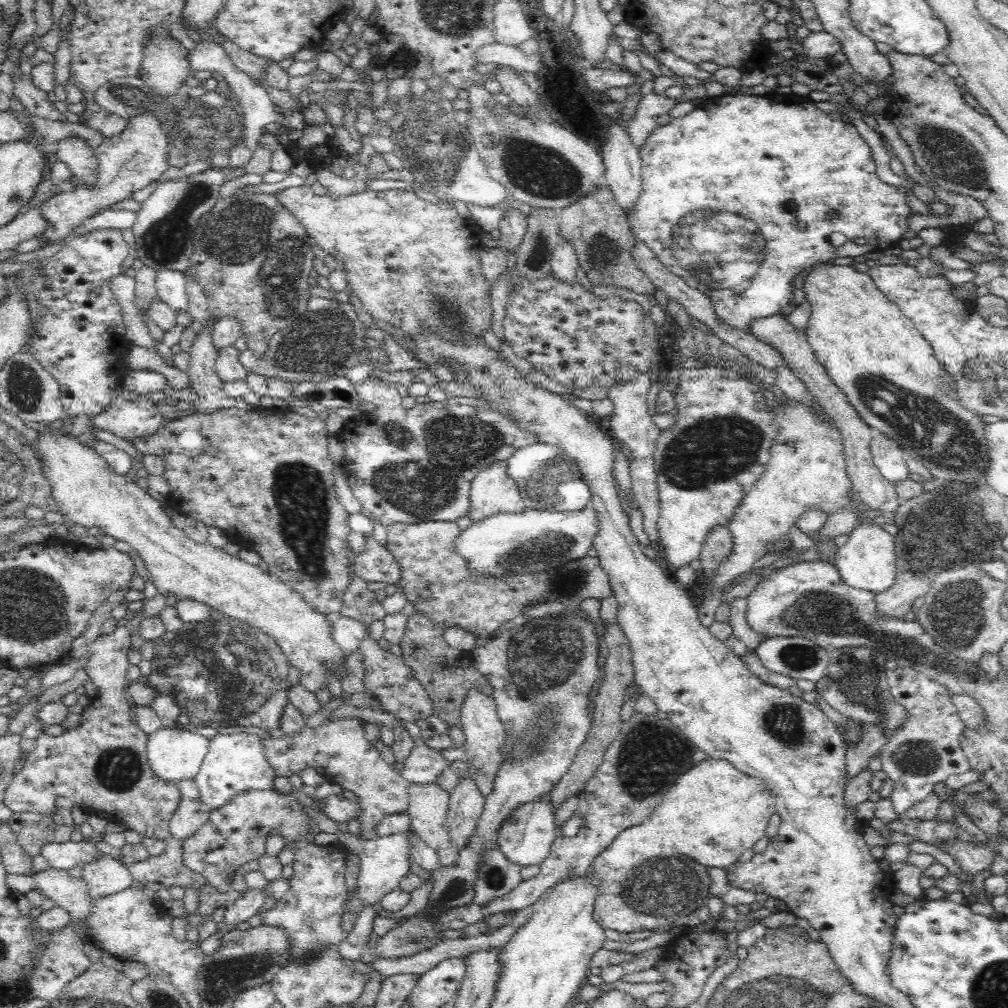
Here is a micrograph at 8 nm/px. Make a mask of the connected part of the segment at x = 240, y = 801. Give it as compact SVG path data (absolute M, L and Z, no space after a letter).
M246 790L226 802L224 806L211 810L208 822L204 824L195 834L183 841L183 863L194 872L202 874L212 886L219 892L226 892L228 888L228 878L230 872L235 872L242 864L257 860L266 853L267 837L274 831L278 833L286 844L294 842L298 836L306 834L310 830L312 818L304 812L300 802L288 793L274 792L272 790Z

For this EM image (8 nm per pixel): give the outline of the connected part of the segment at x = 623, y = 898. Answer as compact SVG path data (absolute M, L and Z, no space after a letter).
M714 758L702 760L700 764L696 764L696 766L690 768L686 774L682 774L682 776L676 779L674 786L671 786L670 790L662 796L662 800L660 800L658 806L656 806L654 812L652 812L646 822L624 830L608 848L604 849L604 852L597 855L596 858L593 858L589 866L587 880L589 880L593 886L597 886L597 893L594 896L594 920L604 930L611 928L612 930L618 930L622 935L627 932L640 932L641 930L658 930L660 926L668 926L669 924L684 924L688 915L706 903L706 900L708 901L712 896L712 894L708 893L708 891L712 889L710 887L712 879L706 872L706 867L717 866L727 868L732 862L739 860L745 850L753 848L754 845L765 837L770 818L776 813L776 801L772 791L762 779L752 778L750 775L739 772L728 760Z

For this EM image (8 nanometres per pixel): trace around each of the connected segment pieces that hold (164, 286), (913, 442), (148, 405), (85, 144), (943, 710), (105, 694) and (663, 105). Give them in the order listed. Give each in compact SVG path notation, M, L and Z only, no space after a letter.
M174 270L158 272L155 279L157 296L176 313L188 308L186 284L184 272Z
M815 264L804 280L804 294L812 310L805 330L808 343L829 380L846 395L862 420L873 431L895 440L907 455L915 455L915 459L922 462L939 483L966 479L978 482L979 487L985 486L983 472L987 467L987 446L984 433L987 424L981 420L980 414L963 408L949 396L947 386L951 385L951 377L940 369L930 343L899 306L884 296L867 273L858 272L850 266Z
M126 395L114 397L104 412L92 418L92 424L124 440L146 438L162 426L161 416L151 401L145 396L132 400Z
M77 136L64 138L55 147L57 160L67 164L71 176L74 176L85 188L94 188L98 184L95 148L94 143Z
M898 666L894 670L886 669L885 673L892 697L904 706L908 715L904 726L886 741L881 754L882 769L894 784L889 799L902 819L912 804L932 793L935 784L944 782L952 774L966 773L971 766L961 748L960 736L966 726L952 703L952 692L912 667Z
M117 625L113 632L98 636L89 646L85 655L88 662L85 672L89 680L96 685L99 693L91 699L86 710L80 712L82 721L80 726L65 731L61 736L40 734L36 738L34 750L27 754L27 761L21 772L14 775L13 782L6 789L3 803L14 813L40 812L40 814L55 816L56 796L68 798L72 804L84 810L96 810L96 814L114 816L108 820L124 824L128 830L135 831L143 838L157 838L164 840L170 835L170 822L174 810L178 808L182 796L174 784L163 784L158 781L150 769L147 756L147 735L139 730L130 717L132 707L126 700L125 676L130 663L128 653L130 644L130 631L128 626Z
M646 88L643 97L638 101L635 114L627 117L626 131L632 144L640 149L653 131L656 120L662 114L668 114L676 104L675 98L668 98L654 93L652 88Z

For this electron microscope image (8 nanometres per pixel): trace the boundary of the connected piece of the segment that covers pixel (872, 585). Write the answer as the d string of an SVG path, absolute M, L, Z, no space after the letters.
M860 521L850 532L847 542L836 550L834 566L848 586L879 594L894 584L896 574L896 553L894 537L884 531L881 525Z

